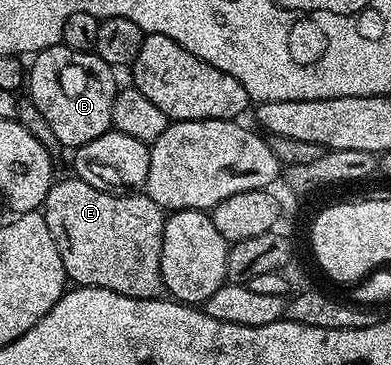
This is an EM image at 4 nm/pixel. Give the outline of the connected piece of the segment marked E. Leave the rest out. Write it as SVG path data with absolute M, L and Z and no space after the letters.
M75 175L68 176L62 181L61 178L54 180L47 191L47 199L43 206L47 231L51 231L51 239L55 239L59 259L63 259L66 278L77 287L103 287L107 291L115 291L119 295L135 299L156 298L163 289L161 252L166 210L157 206L144 191L108 193L83 183Z

